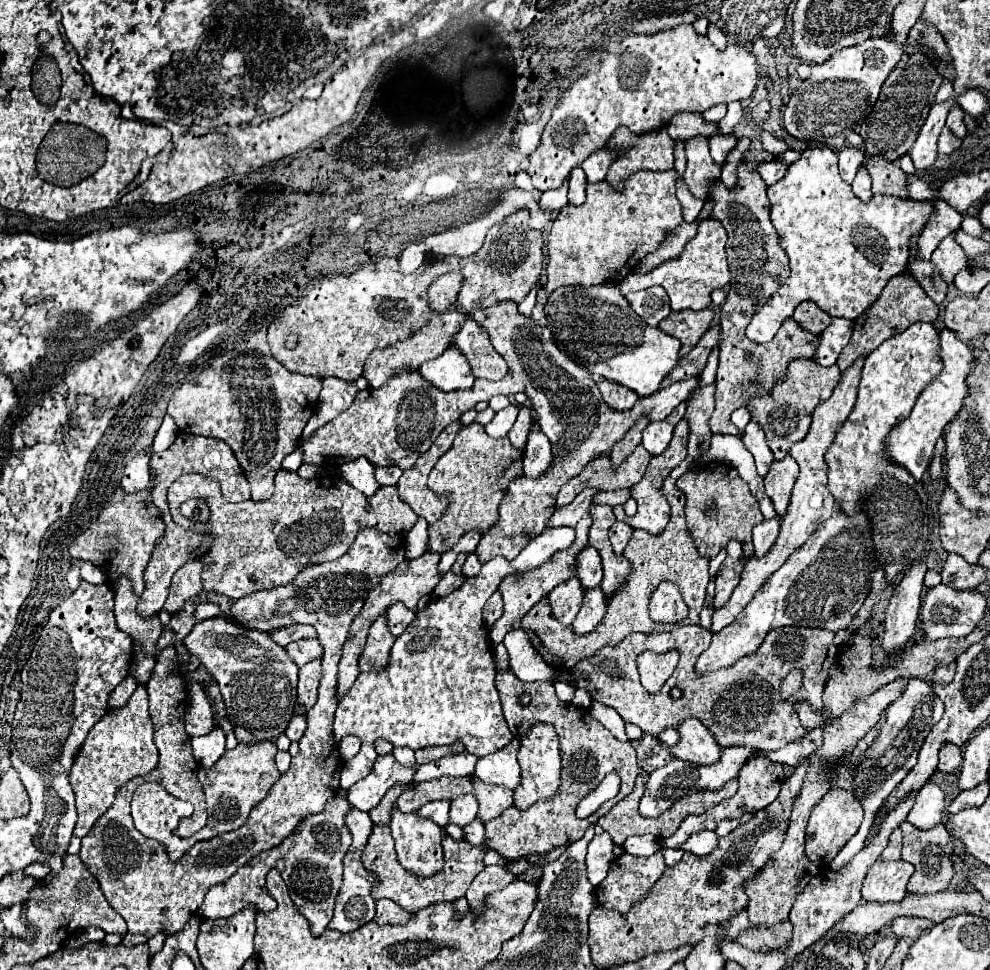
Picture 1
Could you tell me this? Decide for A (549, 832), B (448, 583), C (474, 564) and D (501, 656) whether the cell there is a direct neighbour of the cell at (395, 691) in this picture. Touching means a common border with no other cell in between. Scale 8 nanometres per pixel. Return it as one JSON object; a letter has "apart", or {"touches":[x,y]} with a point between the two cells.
{"A":{"touches":[501,706]},"B":{"touches":[450,593]},"C":{"touches":[477,574]},"D":{"touches":[493,660]}}

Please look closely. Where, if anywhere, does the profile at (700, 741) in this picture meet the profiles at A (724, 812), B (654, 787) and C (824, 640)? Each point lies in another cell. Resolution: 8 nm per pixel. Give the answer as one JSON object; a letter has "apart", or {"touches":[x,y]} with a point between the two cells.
{"A":"apart","B":{"touches":[696,763]},"C":{"touches":[703,725]}}

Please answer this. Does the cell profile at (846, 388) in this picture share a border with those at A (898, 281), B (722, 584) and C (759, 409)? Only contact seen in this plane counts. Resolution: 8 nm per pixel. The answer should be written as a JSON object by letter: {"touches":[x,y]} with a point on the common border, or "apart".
{"A":{"touches":[852,364]},"B":{"touches":[735,586]},"C":{"touches":[813,412]}}

